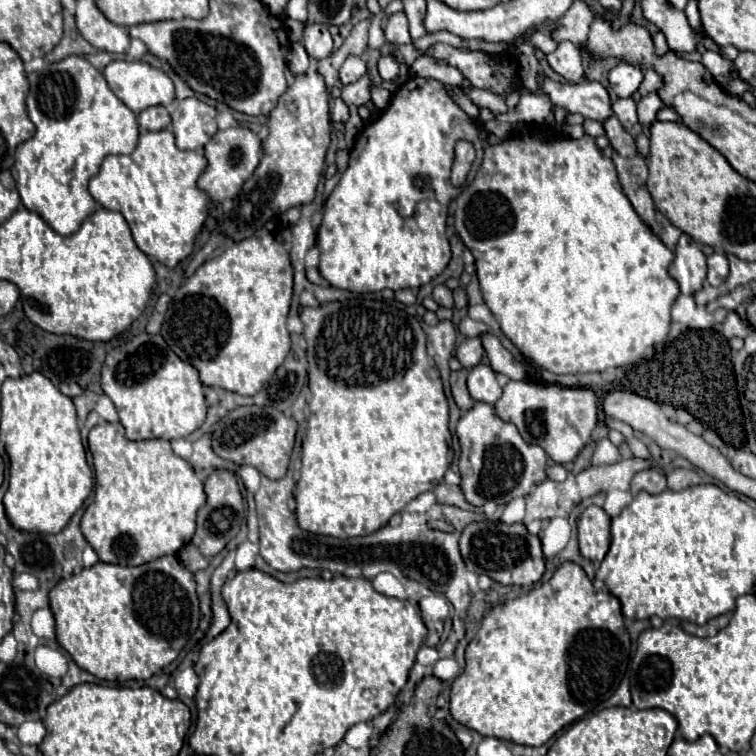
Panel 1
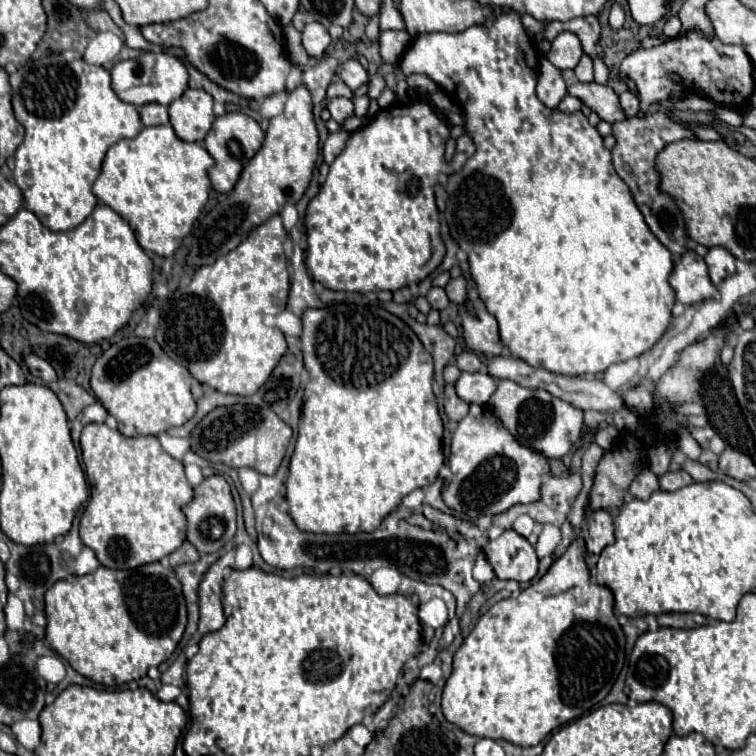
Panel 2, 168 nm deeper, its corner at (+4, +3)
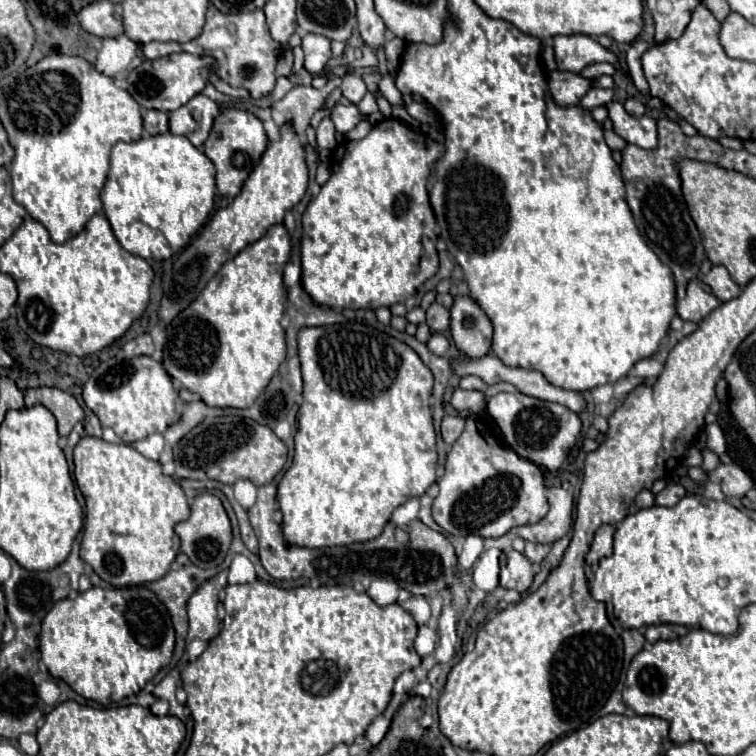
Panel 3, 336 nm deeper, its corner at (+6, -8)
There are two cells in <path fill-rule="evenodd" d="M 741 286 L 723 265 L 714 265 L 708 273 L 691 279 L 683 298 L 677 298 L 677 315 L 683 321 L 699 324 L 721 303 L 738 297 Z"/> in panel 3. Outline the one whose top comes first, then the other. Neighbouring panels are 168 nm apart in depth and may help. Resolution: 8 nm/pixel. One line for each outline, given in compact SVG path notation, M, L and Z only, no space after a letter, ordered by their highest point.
M714 265L708 273L700 276L701 281L709 286L712 294L721 301L730 301L741 293L741 286L732 279L729 271L723 265Z
M699 277L691 279L685 286L683 298L677 298L676 311L683 321L699 324L720 304L721 301L712 294L710 287Z

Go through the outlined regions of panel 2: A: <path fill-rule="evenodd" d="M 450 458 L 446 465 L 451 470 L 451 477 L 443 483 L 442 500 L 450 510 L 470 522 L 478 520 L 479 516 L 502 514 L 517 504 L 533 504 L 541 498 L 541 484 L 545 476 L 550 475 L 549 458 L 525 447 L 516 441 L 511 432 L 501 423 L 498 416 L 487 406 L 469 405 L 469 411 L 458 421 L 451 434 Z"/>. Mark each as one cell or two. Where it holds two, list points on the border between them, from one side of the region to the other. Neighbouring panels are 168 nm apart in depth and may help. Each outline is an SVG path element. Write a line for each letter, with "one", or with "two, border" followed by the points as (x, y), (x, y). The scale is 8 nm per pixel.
A: one

